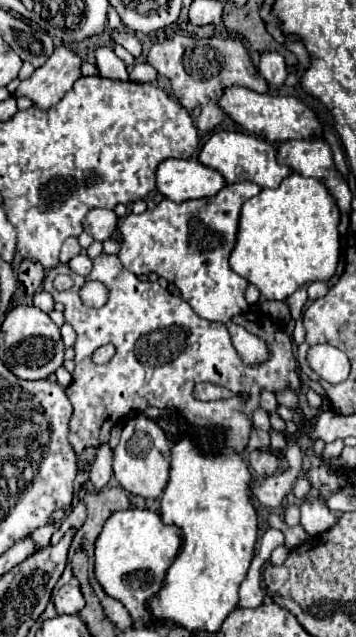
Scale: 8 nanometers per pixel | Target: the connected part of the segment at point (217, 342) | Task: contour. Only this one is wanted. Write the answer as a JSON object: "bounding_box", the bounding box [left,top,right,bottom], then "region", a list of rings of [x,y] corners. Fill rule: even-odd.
{"bounding_box":[44,255,302,467],"region":[[[98,255],[94,259],[92,273],[86,277],[72,273],[68,265],[48,269],[44,289],[52,293],[54,301],[64,303],[66,323],[70,323],[78,335],[74,343],[76,367],[72,373],[72,383],[66,387],[66,395],[74,407],[68,421],[68,441],[76,451],[78,467],[84,463],[94,463],[100,445],[108,443],[110,431],[120,417],[126,417],[130,411],[142,413],[146,407],[180,411],[196,427],[222,429],[226,447],[242,453],[250,437],[252,413],[260,407],[260,393],[264,389],[280,393],[288,389],[288,385],[298,393],[302,387],[292,351],[292,335],[284,325],[278,325],[262,311],[248,311],[246,315],[236,315],[232,319],[270,345],[270,361],[258,367],[248,367],[240,361],[236,349],[232,347],[230,333],[224,323],[198,317],[182,297],[174,297],[162,289],[160,283],[144,281],[124,269],[116,255]],[[58,273],[66,273],[74,279],[74,285],[68,291],[54,289],[52,281]],[[90,279],[102,281],[110,291],[106,305],[100,309],[86,307],[80,301],[78,291]],[[106,343],[116,345],[116,355],[112,361],[106,365],[92,363],[92,351]],[[196,383],[214,383],[230,389],[232,393],[248,391],[250,399],[242,401],[240,397],[230,397],[220,401],[196,401],[192,395]]]}

